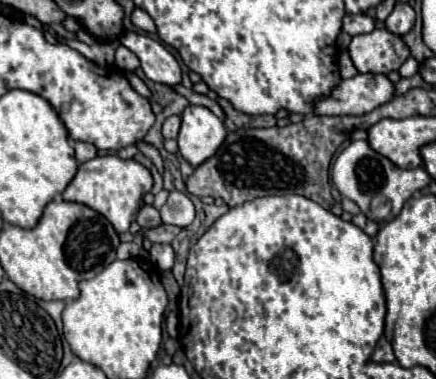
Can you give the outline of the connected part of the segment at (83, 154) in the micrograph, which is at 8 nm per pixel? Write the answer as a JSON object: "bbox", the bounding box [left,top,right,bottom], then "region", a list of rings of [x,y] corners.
{"bbox":[73,142,97,162],"region":[[[75,142],[73,148],[75,148],[75,158],[77,158],[77,162],[87,162],[87,160],[91,160],[91,158],[97,156],[97,148],[95,148],[93,144]]]}

